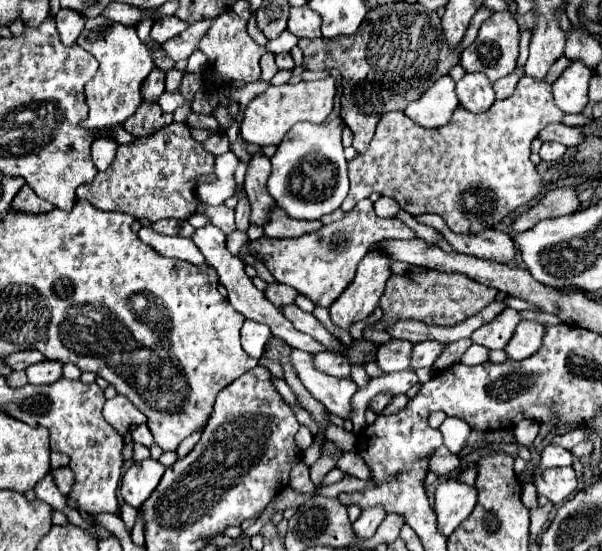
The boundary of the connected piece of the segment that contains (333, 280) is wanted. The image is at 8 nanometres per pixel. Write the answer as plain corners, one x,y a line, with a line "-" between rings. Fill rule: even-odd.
366,198
358,202
350,212
346,212
346,216
340,222
326,224
318,232
292,240
270,240
264,236
256,242
248,242
246,250
250,254
258,252
266,268
280,284
292,286
302,296
312,300
316,306
330,308
330,304
354,280
356,266
366,256
370,246
376,244
378,240
388,240
388,238
412,240
416,238
416,232
396,218
378,218
374,214
372,202

